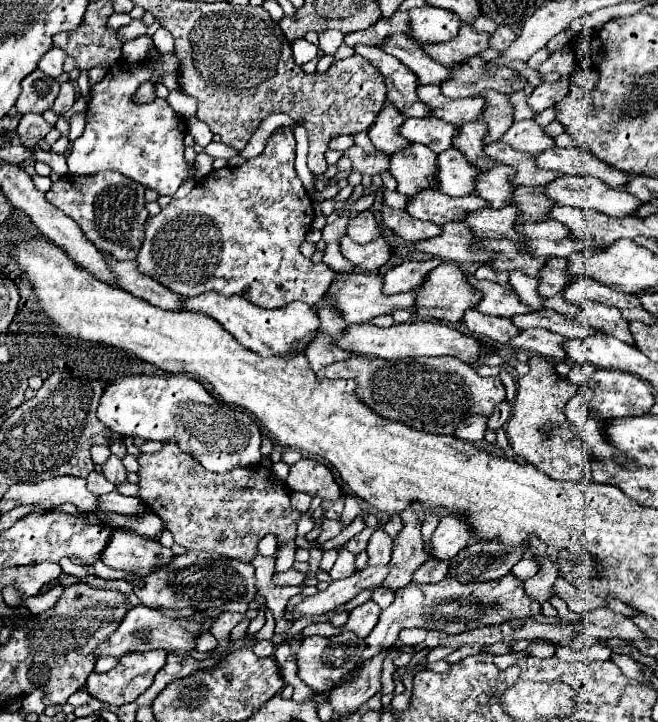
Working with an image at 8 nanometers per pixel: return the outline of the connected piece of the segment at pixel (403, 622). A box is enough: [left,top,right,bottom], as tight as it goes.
[359,573,541,665]

